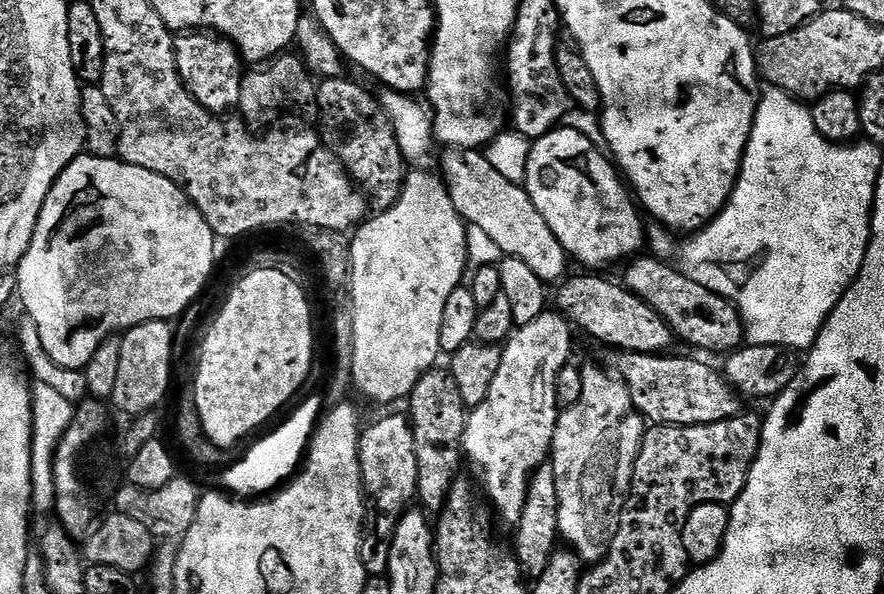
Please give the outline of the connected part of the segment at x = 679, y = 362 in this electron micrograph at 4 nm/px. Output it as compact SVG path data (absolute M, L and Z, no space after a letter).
M620 352L615 371L630 390L632 407L645 421L656 426L677 424L678 427L695 424L713 424L739 416L742 397L719 371L700 360L673 354Z

